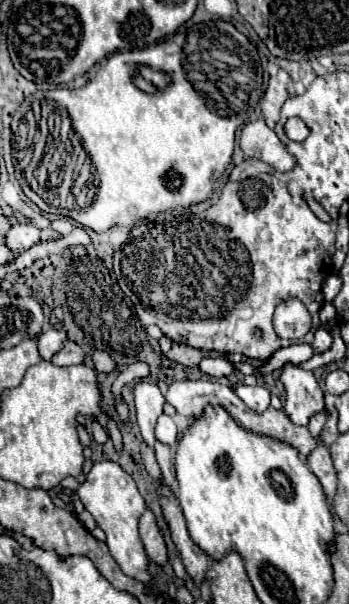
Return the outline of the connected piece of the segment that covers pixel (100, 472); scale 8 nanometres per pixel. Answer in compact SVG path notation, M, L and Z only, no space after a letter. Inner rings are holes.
M96 461L86 475L86 481L78 487L78 497L84 507L94 515L98 527L106 533L106 545L112 557L118 561L122 571L134 579L140 579L146 587L152 585L150 559L144 551L144 545L138 535L138 519L146 509L142 495L136 489L134 479L114 461Z

